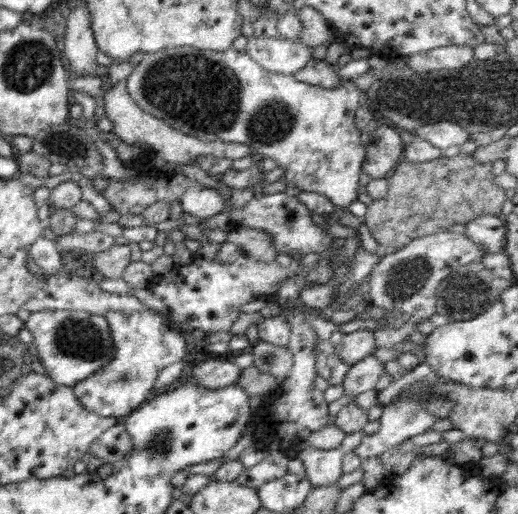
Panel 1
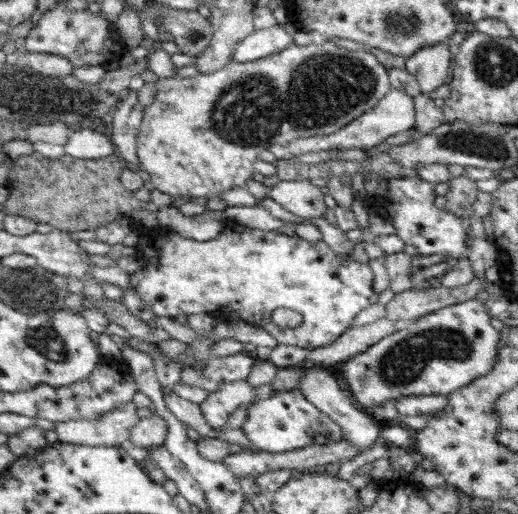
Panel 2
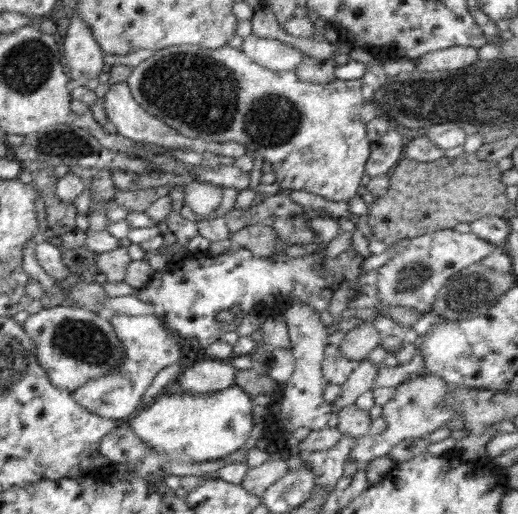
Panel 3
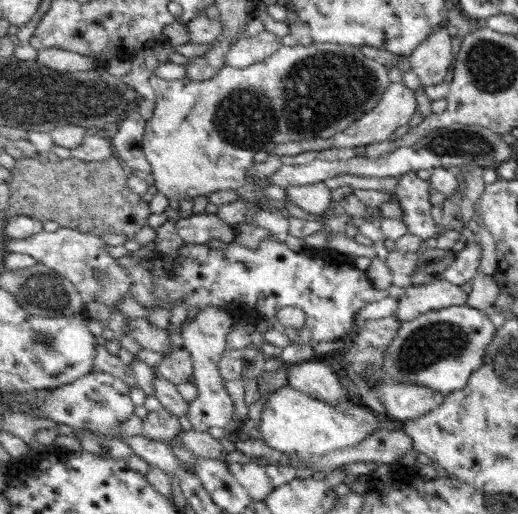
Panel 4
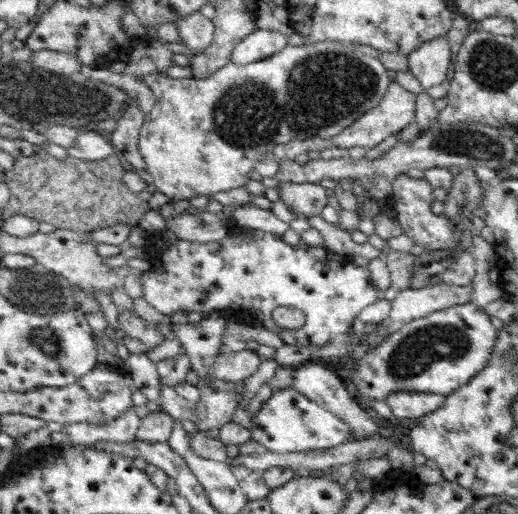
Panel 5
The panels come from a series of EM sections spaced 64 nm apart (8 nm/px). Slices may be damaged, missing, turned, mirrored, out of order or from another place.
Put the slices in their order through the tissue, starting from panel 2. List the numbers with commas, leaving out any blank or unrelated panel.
2, 5, 4, 3, 1

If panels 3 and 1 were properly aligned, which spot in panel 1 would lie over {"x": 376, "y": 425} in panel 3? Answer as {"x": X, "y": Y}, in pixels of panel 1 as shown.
{"x": 376, "y": 425}

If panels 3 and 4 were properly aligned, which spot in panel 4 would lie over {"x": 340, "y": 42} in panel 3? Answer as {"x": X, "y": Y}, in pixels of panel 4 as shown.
{"x": 177, "y": 42}

